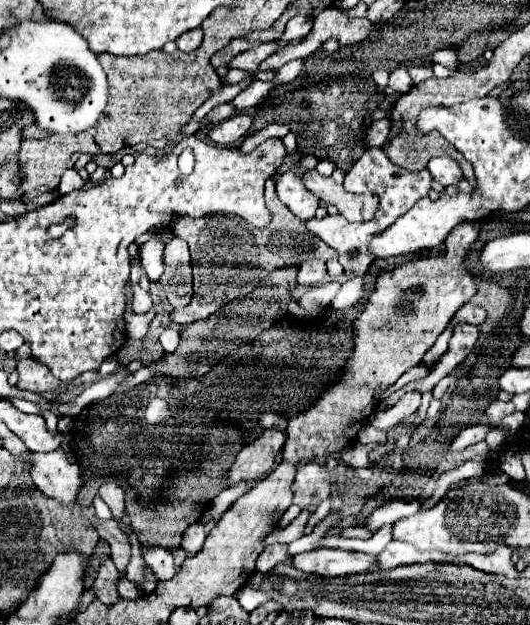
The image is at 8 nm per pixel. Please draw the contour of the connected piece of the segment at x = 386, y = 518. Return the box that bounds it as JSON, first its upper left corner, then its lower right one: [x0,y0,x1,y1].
[365,497,427,533]

